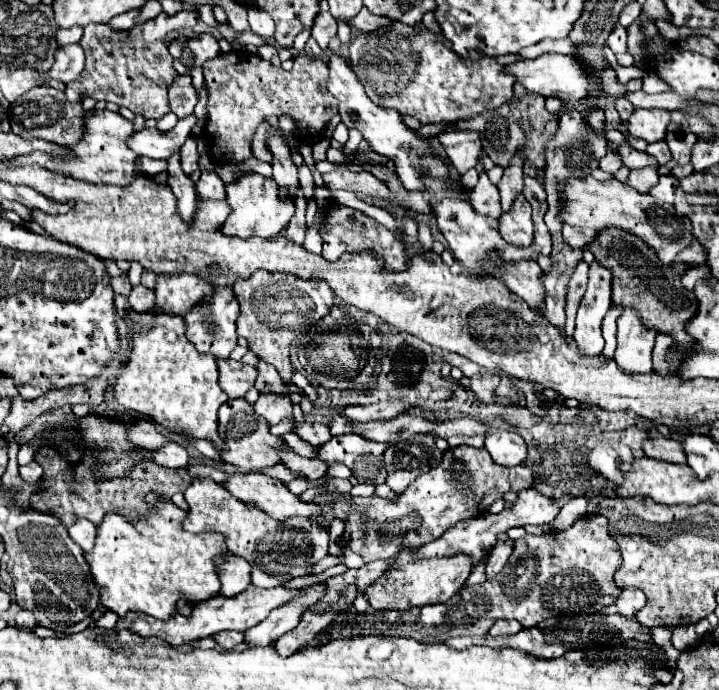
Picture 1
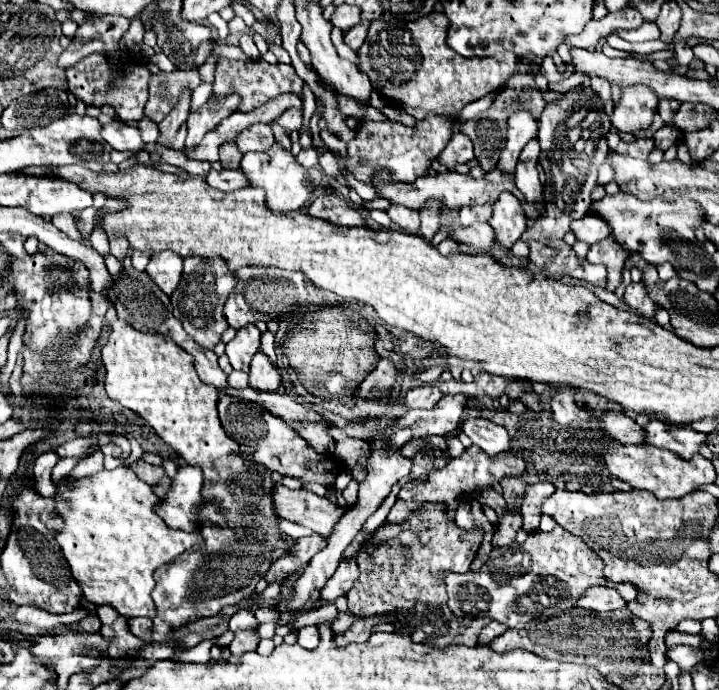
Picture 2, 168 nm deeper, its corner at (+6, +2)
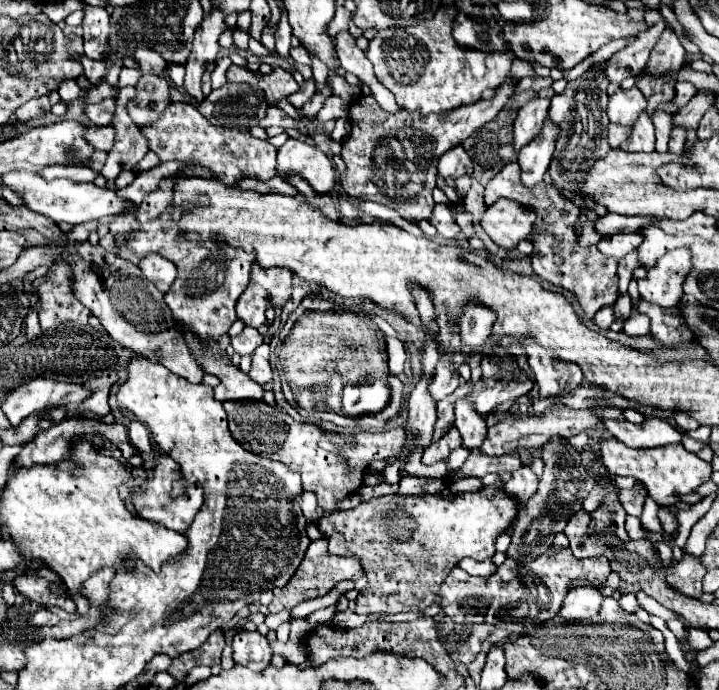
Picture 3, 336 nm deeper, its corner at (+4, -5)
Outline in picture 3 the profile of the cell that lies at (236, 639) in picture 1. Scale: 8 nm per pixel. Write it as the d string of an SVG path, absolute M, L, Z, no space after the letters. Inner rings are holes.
M238 631L232 641L234 649L234 661L238 665L250 667L252 671L262 671L266 665L270 665L272 651L268 647L266 637L262 637L258 631Z

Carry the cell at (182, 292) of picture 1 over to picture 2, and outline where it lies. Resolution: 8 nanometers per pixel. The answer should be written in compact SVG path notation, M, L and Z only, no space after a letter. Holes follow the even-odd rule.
M158 252L150 258L146 266L146 274L166 294L172 294L176 290L176 284L180 282L180 272L182 272L182 258L176 256L176 252Z

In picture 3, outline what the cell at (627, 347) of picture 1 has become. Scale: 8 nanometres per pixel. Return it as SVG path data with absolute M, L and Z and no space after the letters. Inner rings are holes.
M674 249L662 255L656 267L648 269L648 277L638 281L640 297L660 307L674 307L684 297L682 281L690 271L690 251Z

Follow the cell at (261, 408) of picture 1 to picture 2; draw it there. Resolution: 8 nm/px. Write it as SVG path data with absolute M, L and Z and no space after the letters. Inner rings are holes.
M256 352L256 356L252 358L248 376L250 376L250 386L256 390L278 390L280 386L280 374L276 366L262 352Z

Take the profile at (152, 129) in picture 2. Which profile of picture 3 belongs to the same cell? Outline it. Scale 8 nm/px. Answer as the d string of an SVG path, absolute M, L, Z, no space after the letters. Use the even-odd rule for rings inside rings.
M116 107L112 125L116 129L116 143L114 149L108 153L106 165L100 171L108 183L116 181L120 171L132 169L150 151L146 137L142 135L142 129L130 119L126 109Z

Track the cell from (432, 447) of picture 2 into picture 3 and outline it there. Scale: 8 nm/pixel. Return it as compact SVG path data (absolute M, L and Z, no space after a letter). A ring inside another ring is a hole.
M450 429L439 441L432 443L430 447L424 450L422 462L425 465L434 465L448 458L448 455L450 455L460 443L462 443L462 439L460 439L458 431L456 431L456 429Z

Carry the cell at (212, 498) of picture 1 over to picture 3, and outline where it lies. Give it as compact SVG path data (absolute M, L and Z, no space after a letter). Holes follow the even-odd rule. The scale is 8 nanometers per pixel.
M156 457L154 469L156 469L156 475L154 475L152 481L146 483L146 493L144 495L134 495L134 507L136 507L140 517L152 519L152 521L156 521L156 523L160 523L160 525L164 525L168 529L174 529L178 533L186 533L186 529L194 521L194 515L198 513L198 507L202 505L202 499L204 499L202 497L204 495L202 487L198 483L188 485L184 495L172 497L172 485L182 479L178 463L174 463L170 457Z

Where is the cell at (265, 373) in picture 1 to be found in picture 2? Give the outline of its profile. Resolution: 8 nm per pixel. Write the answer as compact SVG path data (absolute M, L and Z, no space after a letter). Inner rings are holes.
M246 324L226 344L226 356L230 358L234 370L246 370L258 348L260 348L260 330L256 328L256 324Z

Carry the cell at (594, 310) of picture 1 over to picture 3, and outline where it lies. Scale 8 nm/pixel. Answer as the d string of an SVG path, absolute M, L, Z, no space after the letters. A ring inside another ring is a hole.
M618 233L612 237L606 237L598 243L598 249L604 255L612 255L614 259L622 259L624 255L632 253L642 243L640 233Z

